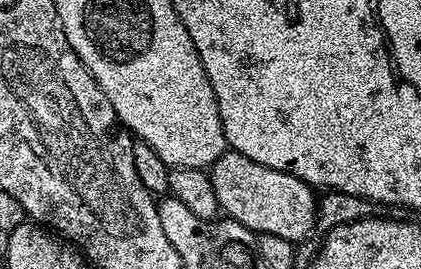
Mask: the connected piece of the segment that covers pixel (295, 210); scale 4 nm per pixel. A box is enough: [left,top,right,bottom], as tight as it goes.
[208,150,320,242]

